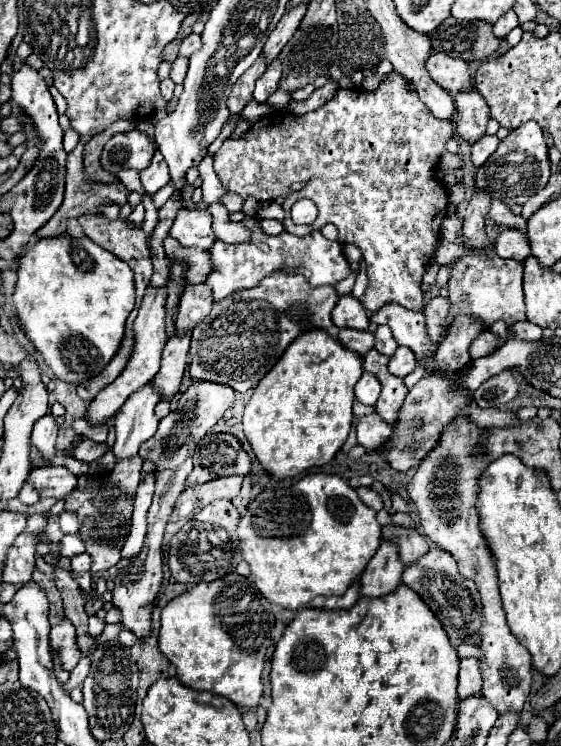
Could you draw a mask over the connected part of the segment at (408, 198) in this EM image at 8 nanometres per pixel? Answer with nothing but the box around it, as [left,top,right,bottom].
[212,72,454,312]

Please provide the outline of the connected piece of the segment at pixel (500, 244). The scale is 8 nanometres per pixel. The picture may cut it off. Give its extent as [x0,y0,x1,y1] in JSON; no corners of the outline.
[494,230,530,262]

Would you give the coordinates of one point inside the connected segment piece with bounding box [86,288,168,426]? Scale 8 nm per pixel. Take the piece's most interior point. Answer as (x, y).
(149, 338)

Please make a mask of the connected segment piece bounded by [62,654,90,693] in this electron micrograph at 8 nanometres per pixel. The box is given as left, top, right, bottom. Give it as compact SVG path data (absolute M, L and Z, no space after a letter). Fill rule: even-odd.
M81 654L80 662L71 670L69 680L62 684L62 688L70 693L74 688L81 687L90 670L90 656Z

